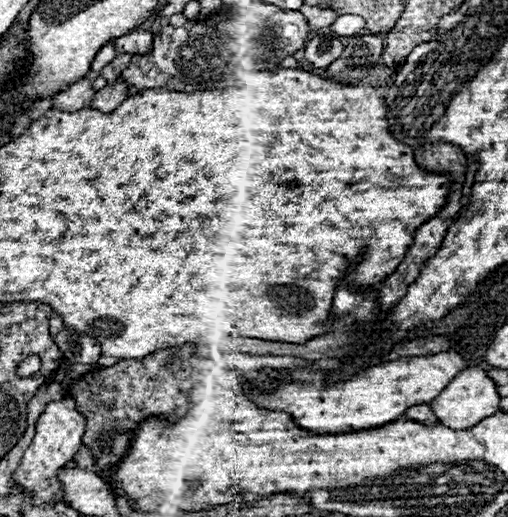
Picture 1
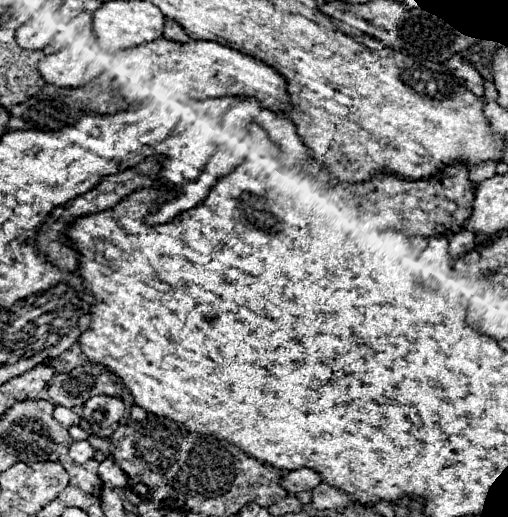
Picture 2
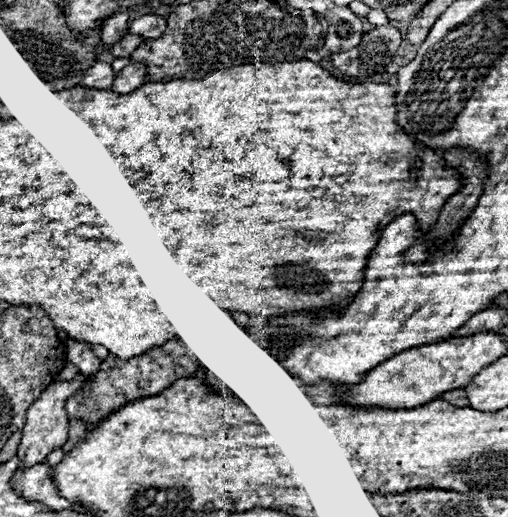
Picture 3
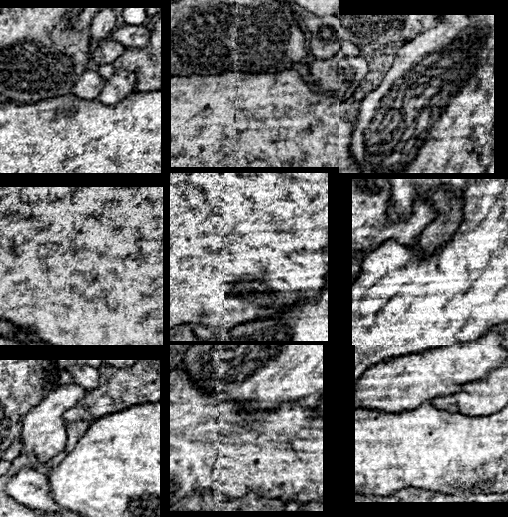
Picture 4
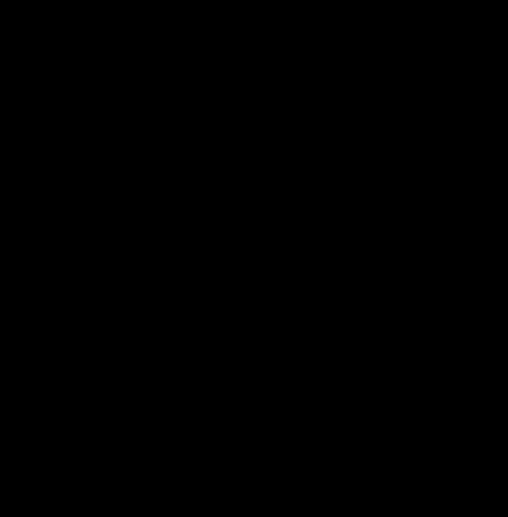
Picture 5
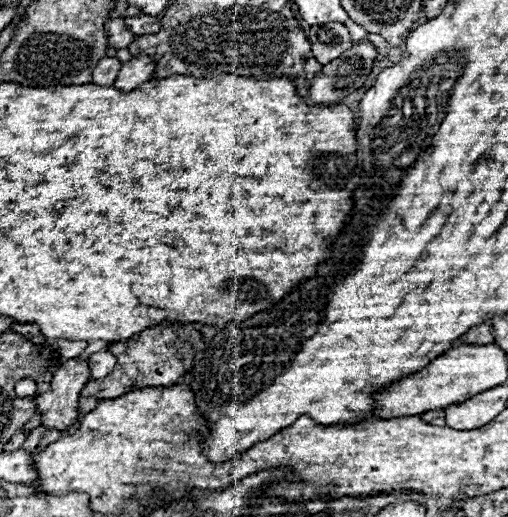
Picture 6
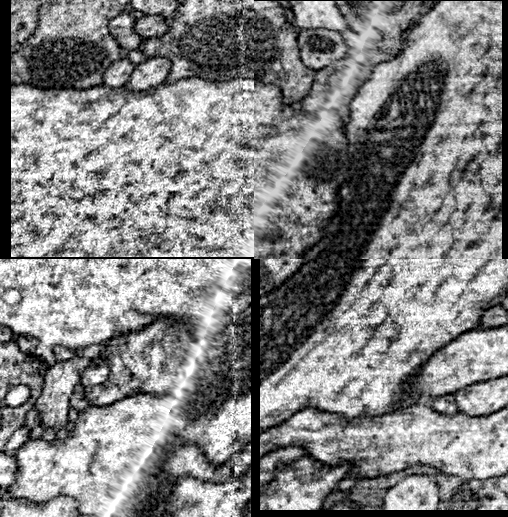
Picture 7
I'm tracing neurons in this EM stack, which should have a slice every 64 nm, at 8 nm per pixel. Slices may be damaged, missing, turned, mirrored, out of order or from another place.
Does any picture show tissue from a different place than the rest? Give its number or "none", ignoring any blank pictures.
none

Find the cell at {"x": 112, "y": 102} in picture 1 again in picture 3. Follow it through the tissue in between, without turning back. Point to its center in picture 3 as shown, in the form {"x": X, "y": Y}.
{"x": 133, "y": 75}

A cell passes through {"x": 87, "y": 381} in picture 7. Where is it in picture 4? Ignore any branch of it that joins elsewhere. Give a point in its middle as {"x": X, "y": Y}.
{"x": 85, "y": 377}

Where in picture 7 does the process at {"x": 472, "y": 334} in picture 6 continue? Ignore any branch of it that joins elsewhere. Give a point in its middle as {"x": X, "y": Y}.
{"x": 495, "y": 317}

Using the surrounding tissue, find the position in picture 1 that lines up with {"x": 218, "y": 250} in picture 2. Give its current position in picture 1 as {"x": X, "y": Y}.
{"x": 299, "y": 244}

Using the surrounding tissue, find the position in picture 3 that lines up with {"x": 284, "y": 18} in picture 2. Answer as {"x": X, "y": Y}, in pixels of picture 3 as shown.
{"x": 361, "y": 462}

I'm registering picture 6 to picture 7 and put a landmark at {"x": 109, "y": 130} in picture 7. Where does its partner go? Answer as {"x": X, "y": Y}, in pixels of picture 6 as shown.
{"x": 101, "y": 126}

